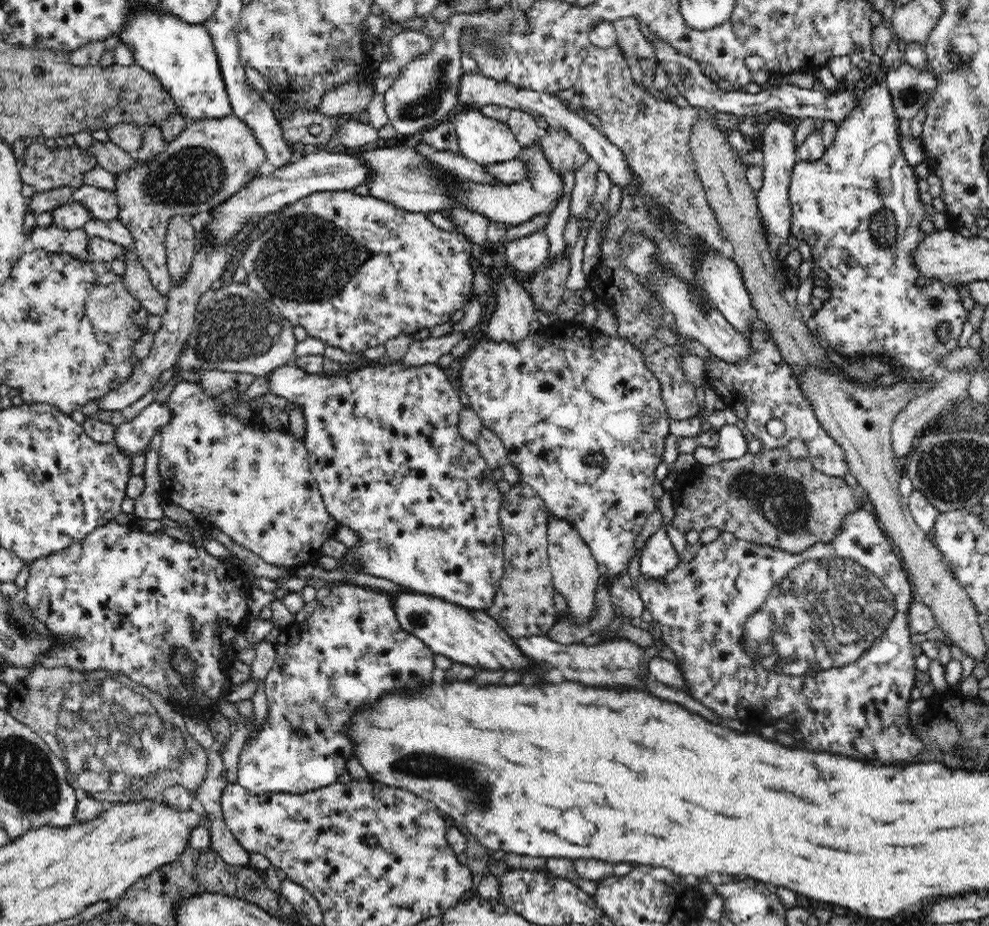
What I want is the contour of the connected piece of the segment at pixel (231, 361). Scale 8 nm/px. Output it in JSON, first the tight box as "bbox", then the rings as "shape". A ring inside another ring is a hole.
{"bbox":[175,282,297,376],"shape":[[[234,282],[215,290],[175,366],[266,376],[276,367],[290,363],[288,359],[294,356],[297,343],[292,323],[272,302],[256,294],[247,283]]]}

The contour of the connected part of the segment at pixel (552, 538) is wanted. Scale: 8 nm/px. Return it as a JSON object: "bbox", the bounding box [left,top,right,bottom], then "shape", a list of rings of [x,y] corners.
{"bbox":[548,514,601,624],"shape":[[[551,514],[548,522],[548,556],[553,585],[557,592],[564,596],[569,614],[574,616],[576,624],[586,624],[592,618],[595,607],[595,594],[601,572],[596,559],[592,556],[589,546],[572,528],[567,520],[557,520]]]}

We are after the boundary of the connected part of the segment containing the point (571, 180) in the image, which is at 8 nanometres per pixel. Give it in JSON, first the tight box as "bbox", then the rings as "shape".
{"bbox":[545,170,575,264],"shape":[[[568,170],[561,174],[564,182],[564,194],[558,200],[556,208],[551,213],[550,222],[545,229],[545,235],[550,241],[550,250],[548,256],[548,264],[558,260],[560,256],[566,251],[566,243],[564,242],[565,226],[569,221],[572,190],[575,185],[575,171]]]}

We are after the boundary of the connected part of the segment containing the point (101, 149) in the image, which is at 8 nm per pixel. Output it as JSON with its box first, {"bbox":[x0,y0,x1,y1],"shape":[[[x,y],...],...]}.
{"bbox":[89,140,137,176],"shape":[[[94,140],[89,152],[96,157],[100,166],[112,172],[114,176],[131,169],[137,163],[133,154],[126,152],[110,140],[107,142]]]}

